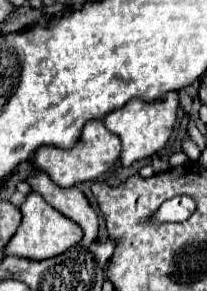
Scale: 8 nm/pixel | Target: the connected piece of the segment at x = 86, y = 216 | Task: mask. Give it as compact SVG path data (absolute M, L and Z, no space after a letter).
M39 174L39 176L29 178L29 184L55 210L59 210L63 216L67 216L69 220L73 220L75 224L79 224L83 228L85 246L91 246L93 242L97 242L99 218L97 218L95 210L91 208L89 200L79 192L79 188L61 188L47 174Z

